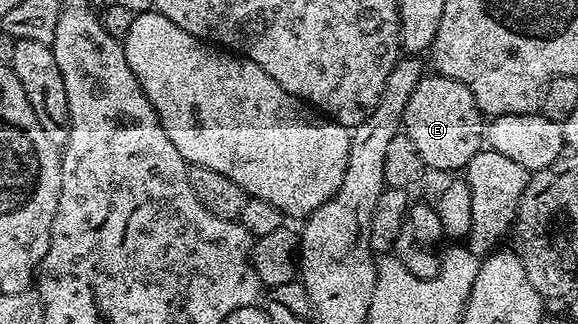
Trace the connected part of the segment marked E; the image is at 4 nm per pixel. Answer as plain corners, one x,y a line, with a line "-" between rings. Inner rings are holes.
438,73
424,74
413,89
409,105
403,114
402,130
413,141
417,153
421,153
424,168
435,171
459,171
478,151
485,147
485,116
480,111
473,93
461,81

